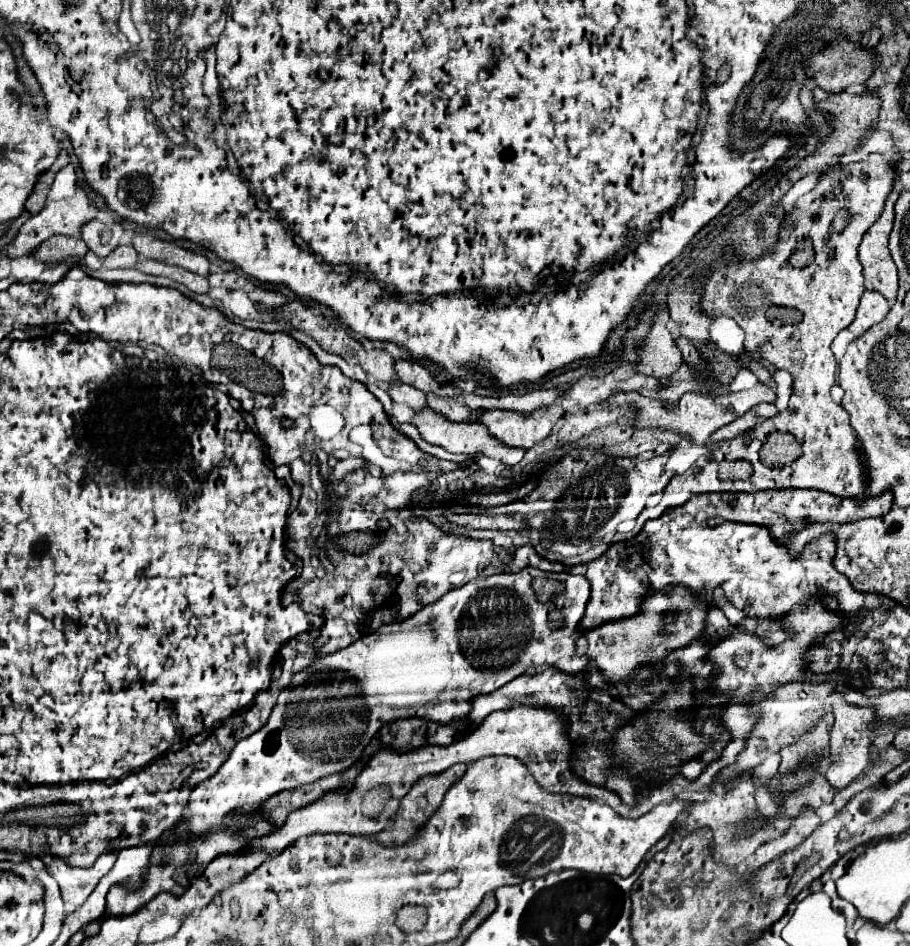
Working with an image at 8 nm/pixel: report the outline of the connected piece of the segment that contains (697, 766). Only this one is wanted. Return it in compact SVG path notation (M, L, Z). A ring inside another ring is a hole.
M699 757L699 759L691 759L691 761L685 761L683 765L679 765L679 773L687 775L687 779L695 779L703 771L703 767L705 767L705 763Z

